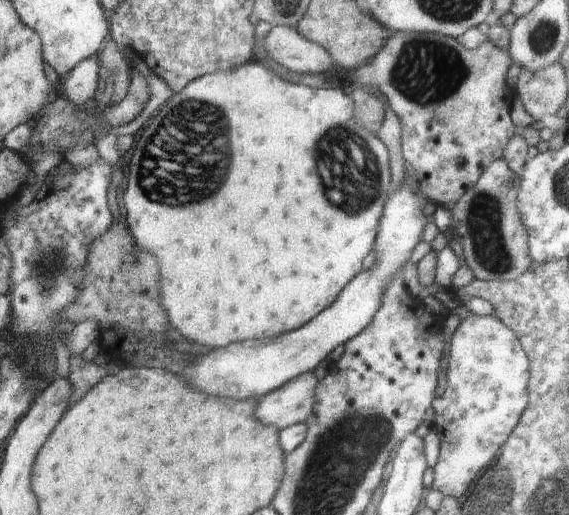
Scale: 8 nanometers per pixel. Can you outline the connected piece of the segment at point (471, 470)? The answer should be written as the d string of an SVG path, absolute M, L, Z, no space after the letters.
M469 314L461 319L454 331L448 350L446 368L446 390L432 401L434 420L432 429L440 439L440 453L434 469L434 481L430 487L444 495L463 499L468 489L476 482L489 464L496 459L497 452L506 443L508 436L516 427L526 409L526 385L530 373L530 361L512 329L506 327L496 316Z

